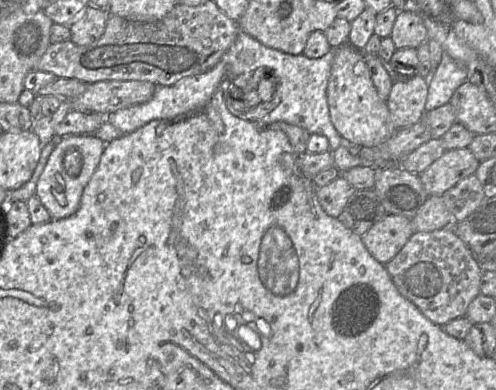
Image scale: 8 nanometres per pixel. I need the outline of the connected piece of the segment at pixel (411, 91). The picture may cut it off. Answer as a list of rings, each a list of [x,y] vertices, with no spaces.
[[[413,76],[394,81],[386,100],[396,129],[403,129],[420,121],[424,115],[429,78]]]

